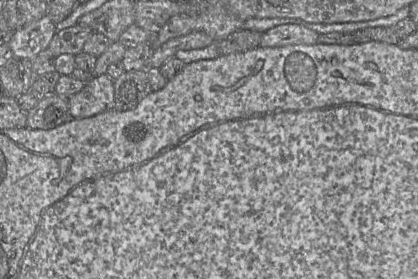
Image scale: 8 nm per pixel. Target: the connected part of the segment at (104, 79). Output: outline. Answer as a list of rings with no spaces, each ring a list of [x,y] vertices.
[[[106,74],[93,76],[80,92],[68,100],[74,119],[90,118],[113,110],[114,81]]]

